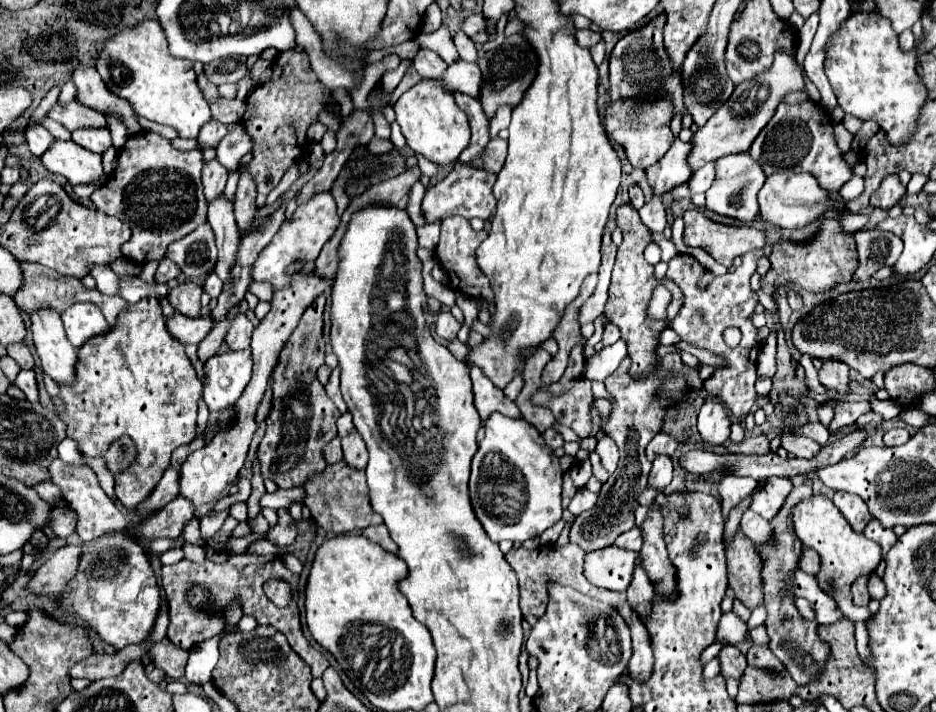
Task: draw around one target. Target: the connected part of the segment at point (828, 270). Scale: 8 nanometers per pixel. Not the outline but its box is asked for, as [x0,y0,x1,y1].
[762,219,858,293]

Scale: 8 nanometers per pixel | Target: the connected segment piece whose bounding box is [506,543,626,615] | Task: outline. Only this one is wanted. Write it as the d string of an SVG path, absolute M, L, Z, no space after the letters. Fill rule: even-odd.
M568 543L564 547L540 547L540 549L534 549L534 551L528 551L524 547L520 549L512 549L508 555L506 555L506 561L510 563L510 567L514 569L516 577L518 577L518 587L520 587L520 609L524 615L528 613L538 613L542 615L546 607L532 607L532 605L542 605L548 601L548 583L558 583L558 585L568 585L568 587L574 587L576 591L592 597L592 599L598 599L606 605L618 605L620 601L626 599L626 593L616 593L616 591L608 591L608 589L598 589L594 585L588 583L588 579L584 577L582 573L582 567L584 567L584 551L574 545L574 543Z

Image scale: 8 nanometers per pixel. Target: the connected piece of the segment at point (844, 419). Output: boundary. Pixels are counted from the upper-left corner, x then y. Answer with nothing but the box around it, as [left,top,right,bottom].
[828,401,870,435]

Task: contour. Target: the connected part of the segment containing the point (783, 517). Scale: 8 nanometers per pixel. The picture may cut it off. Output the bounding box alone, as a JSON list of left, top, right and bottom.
[758,487,830,685]

